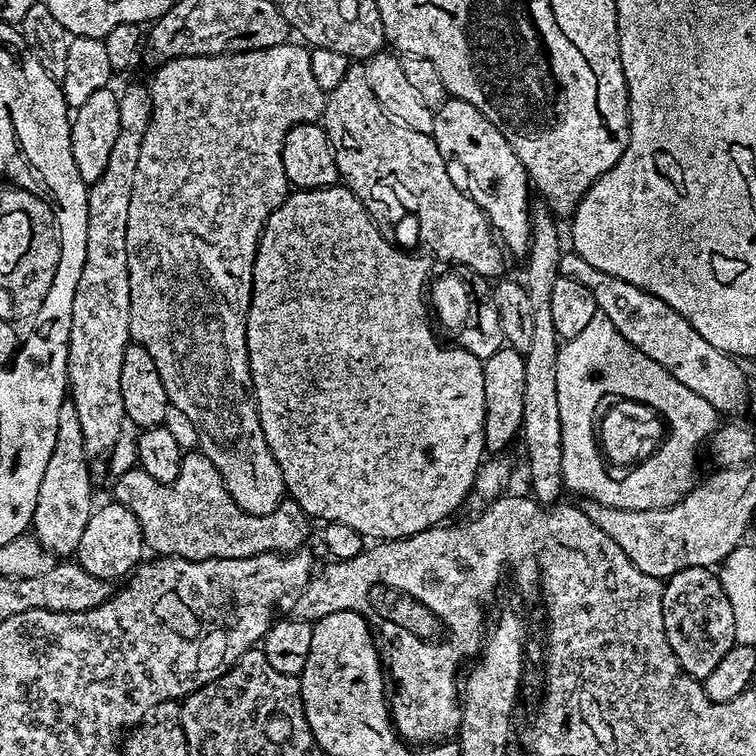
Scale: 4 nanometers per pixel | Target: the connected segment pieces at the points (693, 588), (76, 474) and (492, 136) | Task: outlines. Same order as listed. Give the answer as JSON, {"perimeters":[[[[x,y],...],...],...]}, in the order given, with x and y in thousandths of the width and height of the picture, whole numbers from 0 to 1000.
{"perimeters":[[[[942,751],[898,754],[881,767],[876,786],[876,817],[881,844],[897,876],[927,902],[974,853],[971,807],[966,807],[966,791],[960,780],[955,780],[952,763]]],[[[94,528],[82,532],[82,542],[77,542],[77,574],[71,574],[71,595],[66,599],[66,611],[61,611],[61,622],[56,627],[56,639],[50,643],[50,664],[45,669],[41,702],[48,714],[62,730],[74,738],[90,738],[103,728],[103,717],[108,717],[108,705],[114,701],[114,690],[119,690],[124,676],[122,667],[122,627],[116,622],[119,604],[114,601],[114,590],[108,585],[108,562],[103,560],[103,542],[98,542]]],[[[602,130],[589,132],[583,143],[575,144],[574,172],[570,181],[577,187],[583,204],[597,213],[599,218],[608,217],[610,225],[619,231],[616,253],[627,269],[643,283],[643,288],[649,294],[651,306],[656,308],[660,321],[676,337],[679,333],[680,337],[688,339],[688,341],[697,340],[698,327],[704,319],[704,288],[701,274],[698,275],[701,239],[698,226],[690,220],[685,204],[680,204],[675,188],[669,188],[669,183],[664,183],[664,177],[659,171],[627,140],[622,140],[622,135],[611,135]]]]}

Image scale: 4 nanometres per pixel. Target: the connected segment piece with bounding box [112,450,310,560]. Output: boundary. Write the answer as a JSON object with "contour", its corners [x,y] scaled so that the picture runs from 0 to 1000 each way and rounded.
{"contour":[[[249,595],[243,598],[243,604],[241,606],[238,620],[235,622],[235,632],[230,632],[228,640],[216,640],[204,632],[198,632],[198,627],[193,627],[193,622],[184,616],[175,619],[167,627],[152,631],[151,639],[153,639],[153,642],[149,643],[148,651],[153,655],[149,656],[152,665],[167,669],[175,676],[177,685],[183,685],[183,696],[188,696],[192,721],[194,721],[200,729],[202,725],[202,728],[206,729],[202,731],[210,733],[212,735],[239,735],[247,741],[292,741],[294,738],[325,738],[327,735],[340,735],[348,730],[380,733],[384,730],[398,729],[398,726],[406,721],[402,718],[407,714],[407,693],[410,694],[410,685],[385,659],[377,659],[377,661],[357,680],[347,680],[345,683],[325,680],[325,675],[320,675],[312,668],[310,659],[304,659],[304,653],[294,638],[294,627],[288,627],[288,622],[283,622],[283,611],[278,611],[278,606],[272,606],[262,595]]]}

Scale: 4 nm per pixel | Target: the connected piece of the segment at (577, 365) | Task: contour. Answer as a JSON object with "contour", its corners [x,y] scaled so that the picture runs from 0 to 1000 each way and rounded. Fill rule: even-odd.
{"contour":[[[791,410],[786,421],[775,430],[775,437],[765,442],[765,447],[747,450],[741,456],[738,468],[738,548],[743,552],[743,627],[746,628],[746,644],[753,652],[769,651],[778,656],[779,663],[800,667],[808,672],[823,675],[860,675],[861,672],[881,672],[897,665],[909,655],[917,644],[915,628],[921,624],[921,597],[931,581],[946,573],[950,565],[950,548],[934,526],[923,526],[918,516],[907,516],[902,505],[897,505],[870,479],[854,474],[849,463],[833,458],[823,442],[812,434],[812,426],[798,418]],[[836,537],[836,556],[844,556],[847,542],[847,558],[860,561],[878,571],[881,585],[847,585],[847,606],[836,606],[836,614],[828,622],[821,635],[812,635],[804,620],[825,622],[825,611],[810,606],[804,587],[802,587],[802,563],[810,548],[823,548],[828,540]]]}

